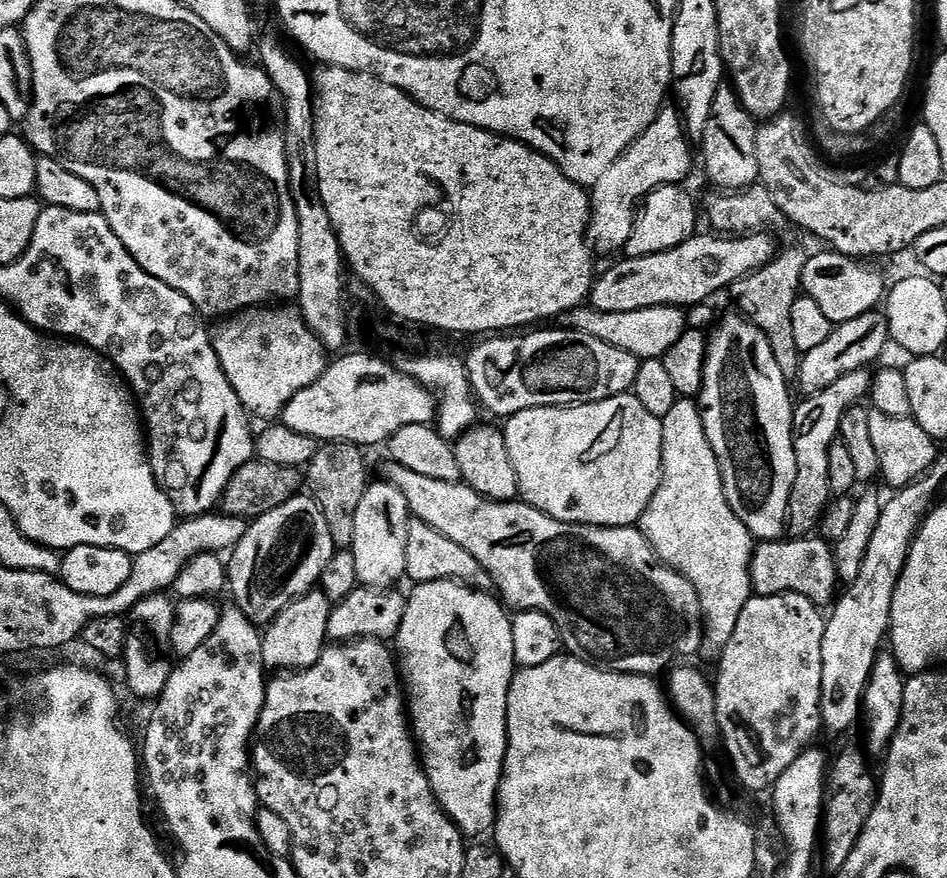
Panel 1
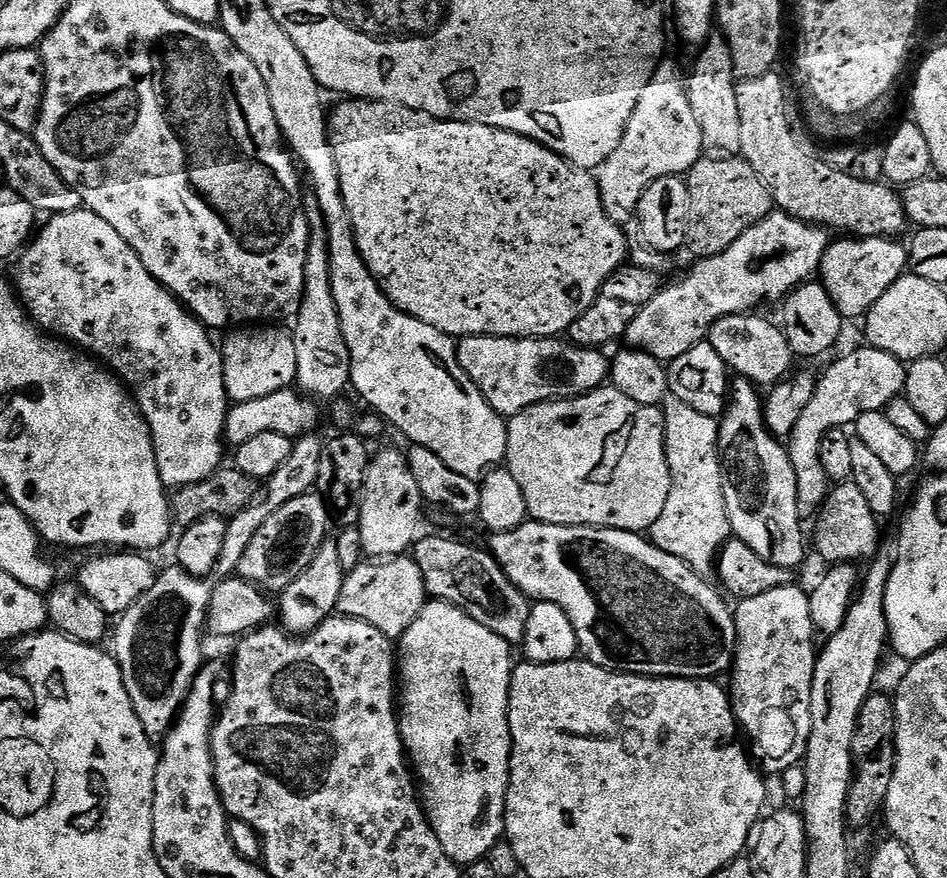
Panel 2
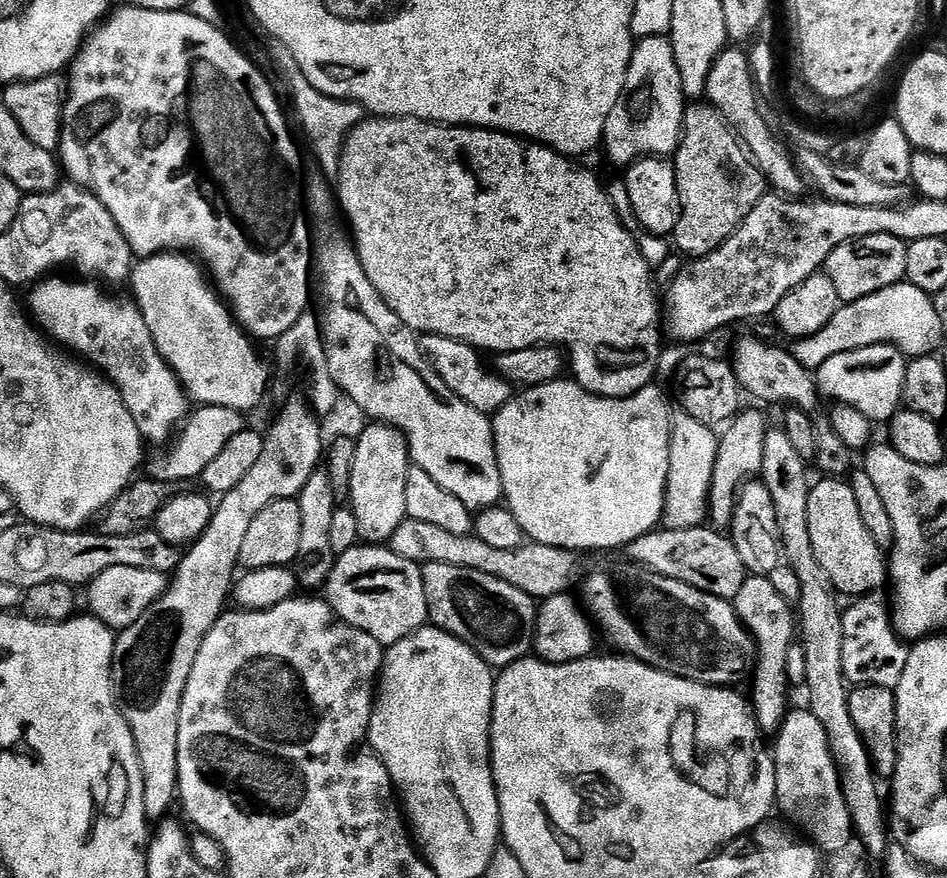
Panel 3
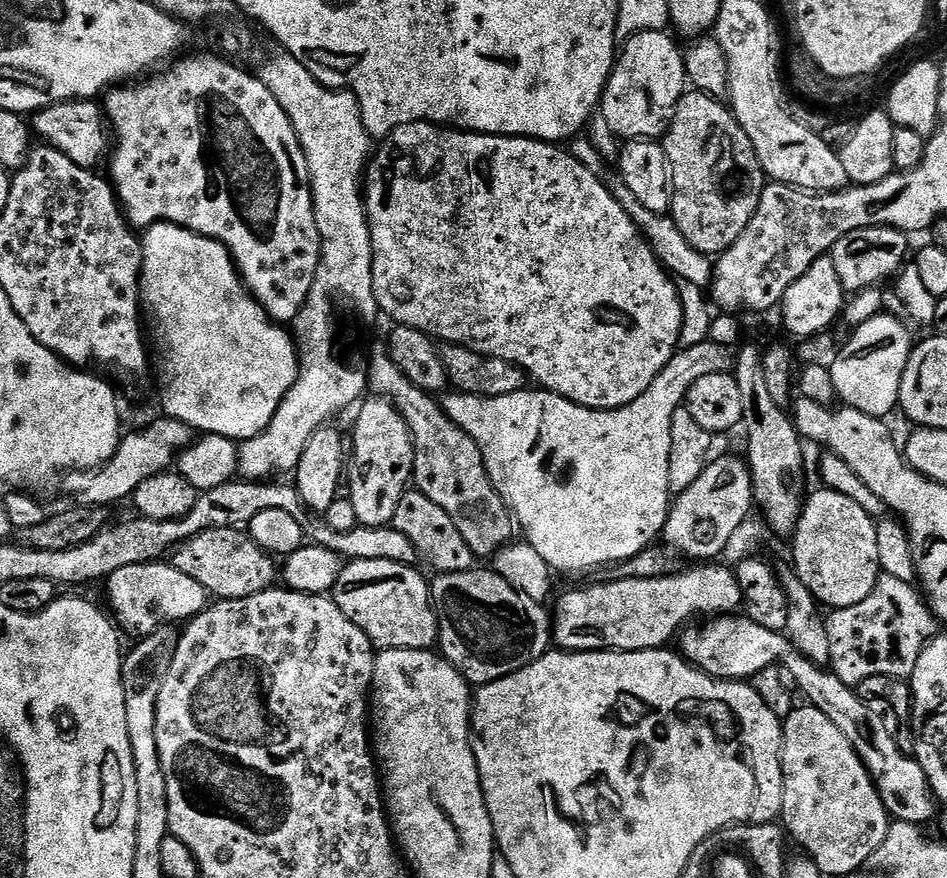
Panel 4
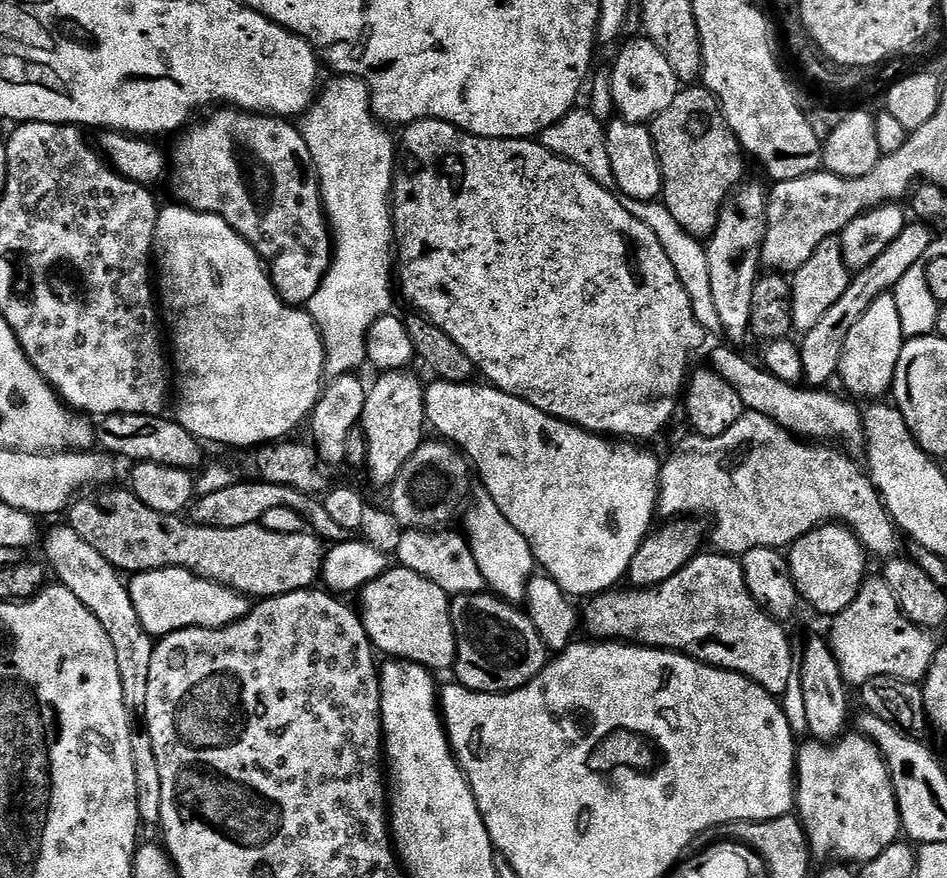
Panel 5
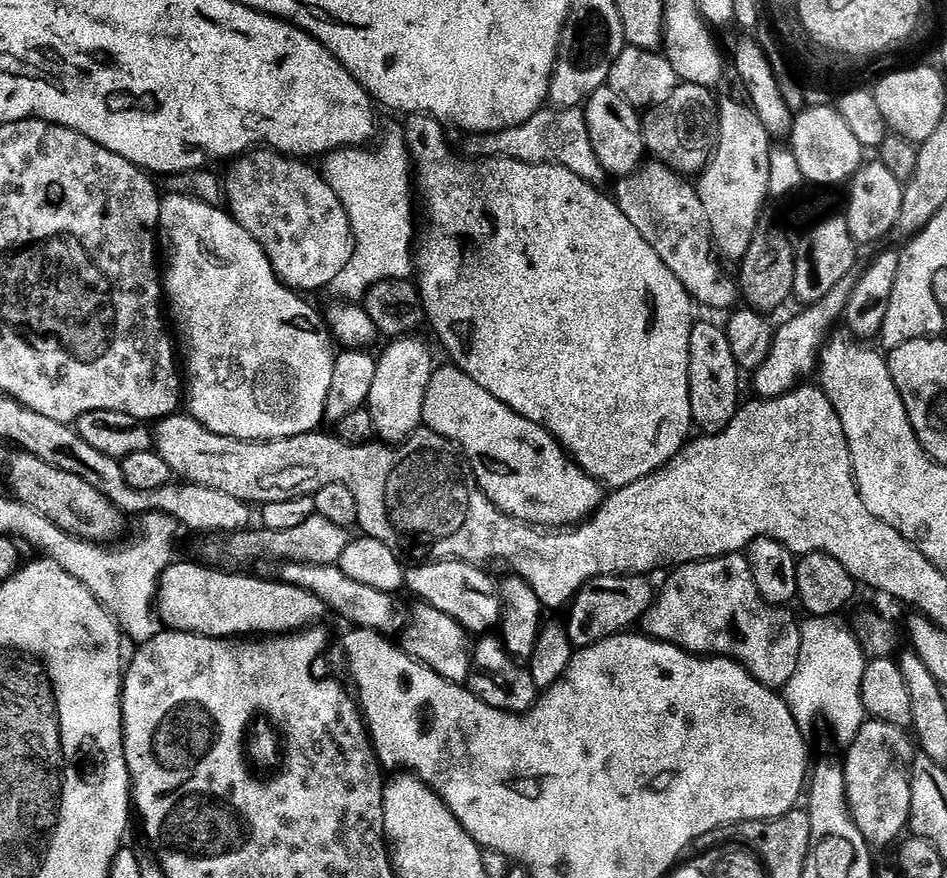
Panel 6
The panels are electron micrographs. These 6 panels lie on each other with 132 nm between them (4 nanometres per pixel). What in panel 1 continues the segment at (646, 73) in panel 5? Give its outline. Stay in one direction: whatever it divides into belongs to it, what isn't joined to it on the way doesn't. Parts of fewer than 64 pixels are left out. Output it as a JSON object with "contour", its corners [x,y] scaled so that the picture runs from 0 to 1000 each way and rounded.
{"contour":[[[702,121],[693,138],[643,189],[629,210],[624,211],[625,243],[621,246],[621,276],[630,288],[662,284],[678,229],[699,211],[722,207],[718,205],[730,198],[731,169],[727,163],[729,159],[717,126]]]}

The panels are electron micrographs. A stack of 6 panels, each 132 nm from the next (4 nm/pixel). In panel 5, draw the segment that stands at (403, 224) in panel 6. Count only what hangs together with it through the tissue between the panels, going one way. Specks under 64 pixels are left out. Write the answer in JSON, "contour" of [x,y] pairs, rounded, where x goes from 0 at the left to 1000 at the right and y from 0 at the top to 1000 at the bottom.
{"contour":[[[359,87],[351,89],[346,97],[341,97],[340,104],[331,114],[329,120],[325,122],[325,126],[321,129],[316,138],[315,145],[323,166],[327,171],[327,180],[332,199],[338,206],[338,227],[342,230],[342,240],[346,247],[348,263],[351,265],[351,276],[353,286],[351,289],[350,303],[346,304],[345,312],[342,313],[340,321],[336,326],[336,330],[332,333],[332,337],[325,342],[323,354],[328,363],[337,374],[338,383],[341,385],[342,396],[342,427],[345,432],[353,429],[361,429],[373,427],[382,415],[388,411],[388,379],[394,371],[397,363],[409,359],[415,351],[414,333],[412,323],[416,321],[416,256],[414,253],[414,212],[416,208],[416,197],[420,191],[420,164],[414,161],[414,155],[409,145],[402,138],[398,137],[396,130],[393,129],[393,108],[389,106],[389,99],[384,91],[380,91],[377,87]]]}

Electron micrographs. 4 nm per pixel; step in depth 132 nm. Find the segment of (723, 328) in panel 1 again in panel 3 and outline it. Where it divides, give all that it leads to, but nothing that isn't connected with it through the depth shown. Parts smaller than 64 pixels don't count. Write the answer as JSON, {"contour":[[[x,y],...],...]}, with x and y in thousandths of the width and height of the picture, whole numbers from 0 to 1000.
{"contour":[[[791,549],[781,557],[777,566],[777,584],[773,587],[771,614],[793,655],[809,658],[833,686],[844,685],[843,654],[830,633],[822,601],[822,585],[817,583],[817,567],[813,567],[813,558],[806,549]]]}

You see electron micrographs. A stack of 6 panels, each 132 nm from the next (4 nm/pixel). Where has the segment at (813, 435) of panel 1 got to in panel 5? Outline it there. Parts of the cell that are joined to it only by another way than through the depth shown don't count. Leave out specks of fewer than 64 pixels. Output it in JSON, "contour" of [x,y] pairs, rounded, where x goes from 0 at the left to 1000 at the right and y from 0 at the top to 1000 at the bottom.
{"contour":[[[941,331],[933,333],[929,338],[923,341],[922,346],[910,358],[906,367],[902,368],[893,382],[892,393],[889,394],[885,433],[888,433],[901,446],[899,448],[901,452],[932,452],[929,450],[932,446],[935,450],[944,435],[948,408],[955,397],[956,386],[952,362],[948,362],[945,336]]]}

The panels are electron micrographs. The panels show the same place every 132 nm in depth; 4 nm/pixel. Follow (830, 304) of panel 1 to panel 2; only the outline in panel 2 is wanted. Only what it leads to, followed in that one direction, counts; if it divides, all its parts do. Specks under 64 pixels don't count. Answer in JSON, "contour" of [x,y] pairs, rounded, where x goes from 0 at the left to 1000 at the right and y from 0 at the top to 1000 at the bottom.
{"contour":[[[913,269],[911,271],[887,271],[875,277],[866,296],[864,306],[865,322],[876,335],[881,349],[888,361],[911,361],[942,326],[948,321],[959,305],[959,289],[956,279],[942,271],[931,269]]]}

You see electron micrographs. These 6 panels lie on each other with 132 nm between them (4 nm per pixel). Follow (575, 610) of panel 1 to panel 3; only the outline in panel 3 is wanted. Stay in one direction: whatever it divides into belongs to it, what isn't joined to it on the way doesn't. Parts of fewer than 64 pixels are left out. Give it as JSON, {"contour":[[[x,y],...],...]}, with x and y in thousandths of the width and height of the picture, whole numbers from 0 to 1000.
{"contour":[[[658,640],[659,642],[646,642],[643,647],[634,647],[629,653],[624,656],[624,654],[618,655],[615,661],[615,671],[617,670],[617,679],[615,678],[616,687],[619,689],[620,696],[623,698],[624,705],[627,707],[628,714],[633,716],[636,721],[637,728],[638,724],[643,729],[644,732],[647,733],[649,741],[652,744],[665,747],[669,752],[677,752],[680,756],[685,756],[687,761],[694,761],[695,763],[699,763],[700,765],[706,765],[707,768],[712,768],[713,770],[719,770],[720,772],[724,772],[725,774],[732,774],[733,777],[737,777],[738,779],[751,779],[753,781],[777,781],[777,778],[780,777],[781,773],[785,772],[786,769],[791,769],[792,762],[795,760],[796,753],[799,751],[800,744],[798,740],[797,732],[794,727],[794,721],[790,719],[789,715],[786,714],[786,711],[782,706],[777,702],[777,694],[774,691],[770,685],[763,683],[762,681],[758,681],[754,677],[750,677],[749,674],[742,674],[741,672],[737,672],[733,667],[729,667],[724,663],[720,663],[719,661],[713,661],[712,658],[705,658],[700,656],[699,654],[695,654],[691,649],[686,649],[685,647],[679,647],[676,642],[669,642],[666,640]]]}

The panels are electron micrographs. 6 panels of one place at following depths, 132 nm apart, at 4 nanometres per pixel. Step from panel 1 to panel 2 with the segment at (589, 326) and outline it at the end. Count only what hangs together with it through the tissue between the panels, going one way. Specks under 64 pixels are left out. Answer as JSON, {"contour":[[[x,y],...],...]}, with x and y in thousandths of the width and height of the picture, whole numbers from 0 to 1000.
{"contour":[[[816,239],[804,248],[768,285],[757,292],[739,294],[735,302],[723,312],[719,319],[711,323],[702,322],[695,335],[682,349],[674,353],[674,358],[665,367],[665,371],[659,375],[657,383],[664,397],[681,401],[698,412],[704,412],[724,403],[729,394],[737,394],[744,391],[749,376],[759,363],[767,359],[779,359],[793,356],[806,342],[814,337],[827,339],[837,328],[850,322],[854,317],[863,313],[866,296],[876,277],[876,264],[865,255],[852,255],[834,244],[823,239]]]}

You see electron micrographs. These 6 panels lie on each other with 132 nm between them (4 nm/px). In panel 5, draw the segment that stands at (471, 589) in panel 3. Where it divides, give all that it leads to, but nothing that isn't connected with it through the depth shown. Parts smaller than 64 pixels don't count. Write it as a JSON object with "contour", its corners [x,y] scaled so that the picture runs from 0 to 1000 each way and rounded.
{"contour":[[[514,673],[476,680],[477,712],[482,719],[480,773],[491,784],[502,788],[542,788],[555,777],[560,777],[574,762],[581,751],[581,744],[564,718],[564,708],[560,708],[556,696],[544,688],[528,682]]]}

